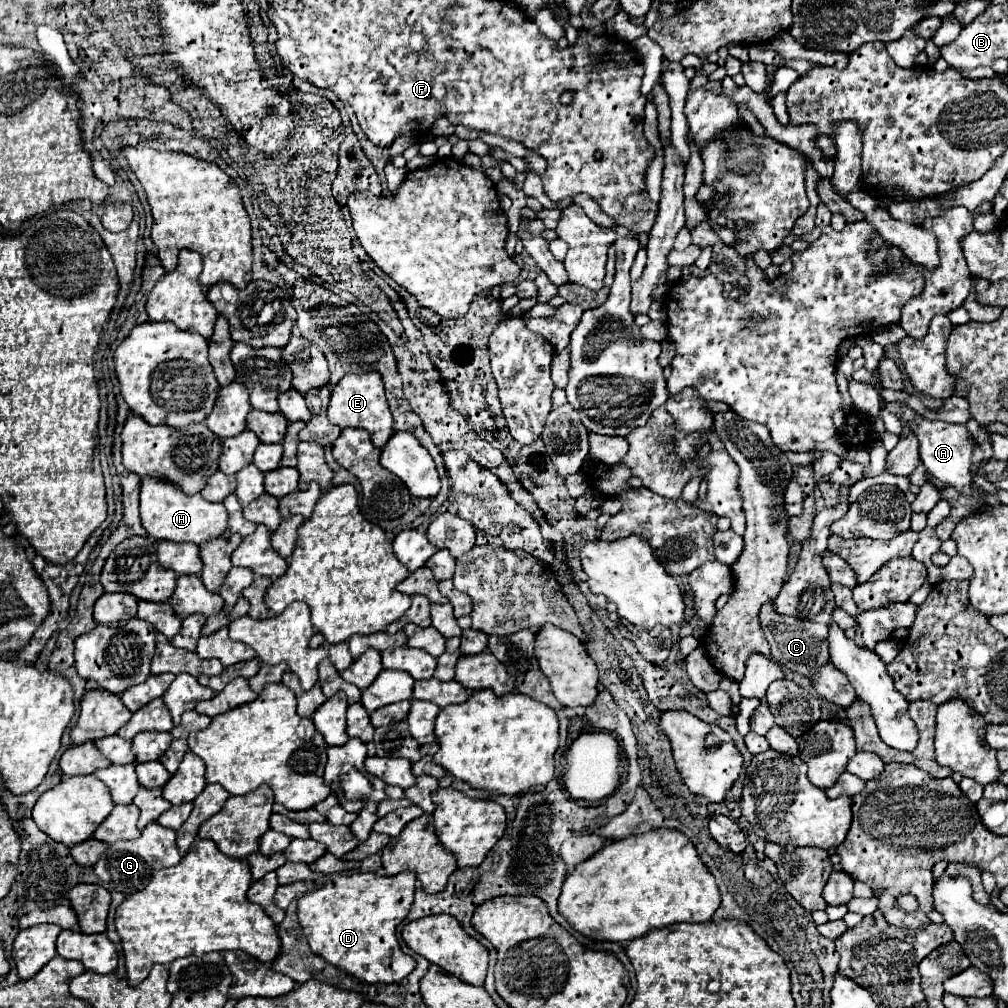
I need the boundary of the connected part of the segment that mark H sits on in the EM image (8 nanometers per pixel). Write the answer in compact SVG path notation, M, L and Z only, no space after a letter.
M144 478L140 490L140 520L150 536L156 540L168 542L194 542L204 544L222 536L228 526L228 514L222 504L214 504L204 500L200 494L186 496L178 486L170 482L162 482L158 478Z

